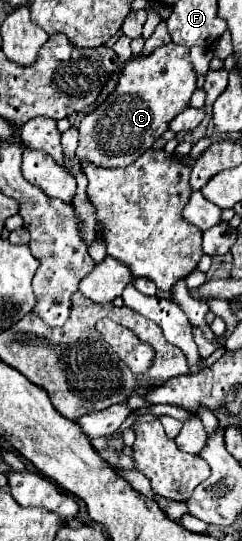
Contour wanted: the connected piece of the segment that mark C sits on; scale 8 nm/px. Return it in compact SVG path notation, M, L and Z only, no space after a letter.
M167 43L163 47L157 47L149 55L139 55L131 61L127 61L119 71L119 81L115 91L99 105L95 111L87 113L77 131L79 131L79 147L77 155L79 159L87 159L89 163L95 163L97 167L127 167L131 165L139 155L143 155L147 149L153 147L153 143L169 129L169 123L189 107L189 99L195 91L195 79L197 73L193 71L191 59L189 59L189 47L181 47L175 43Z

